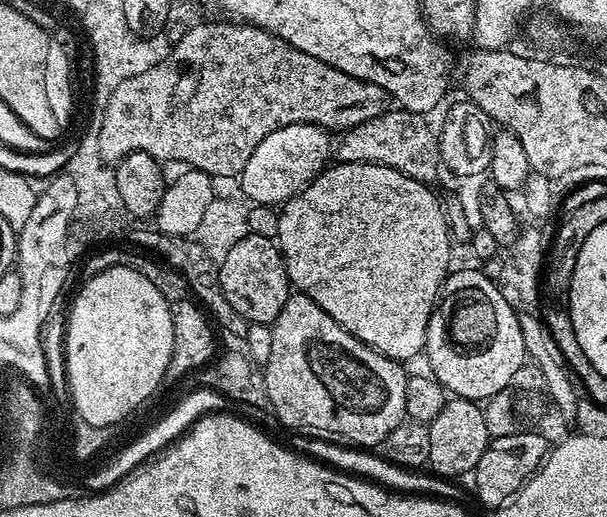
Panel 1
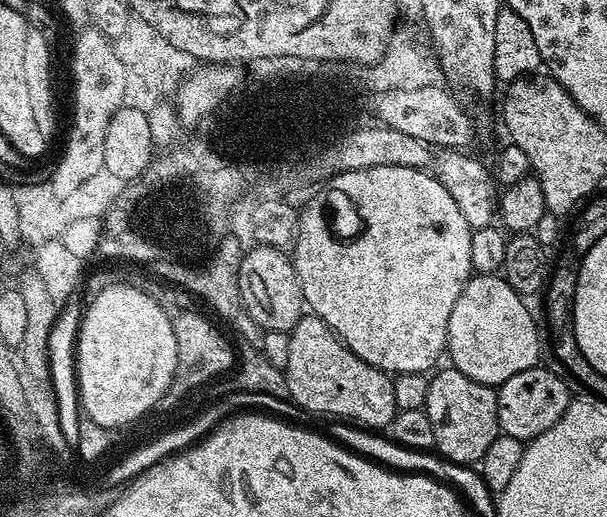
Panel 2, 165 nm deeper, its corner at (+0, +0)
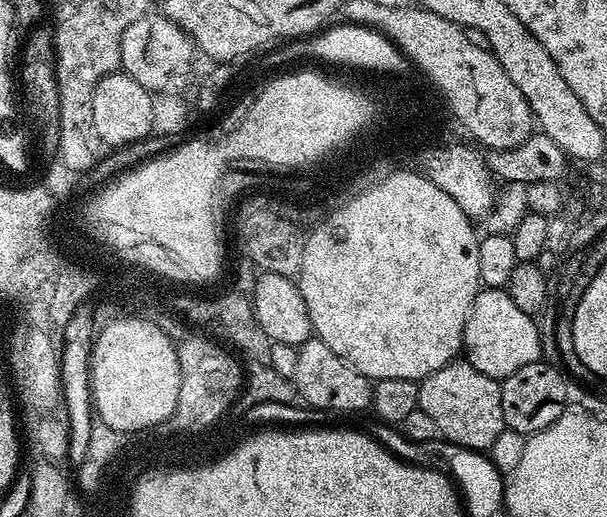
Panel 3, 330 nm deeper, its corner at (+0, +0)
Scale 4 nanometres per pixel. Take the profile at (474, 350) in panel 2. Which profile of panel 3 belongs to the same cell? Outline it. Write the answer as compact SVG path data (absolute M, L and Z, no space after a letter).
M484 288L483 290L476 293L474 302L472 303L472 309L468 315L468 321L464 327L464 342L462 345L463 355L466 357L468 363L474 366L474 370L482 370L482 374L487 376L493 376L495 380L503 382L508 376L514 374L522 366L526 366L528 363L534 363L541 359L542 354L540 354L540 332L536 329L536 320L533 319L531 315L523 312L518 308L518 306L511 300L508 296L507 291L498 288Z

